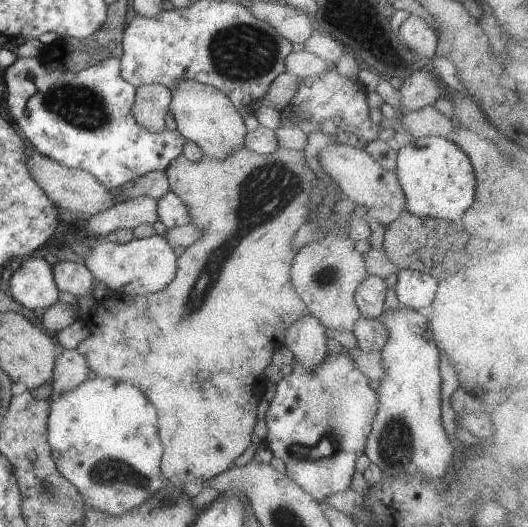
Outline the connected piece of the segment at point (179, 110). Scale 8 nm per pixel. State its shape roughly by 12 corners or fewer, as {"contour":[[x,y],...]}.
{"contour":[[194,80],[170,89],[177,130],[209,158],[245,147],[227,95]]}

